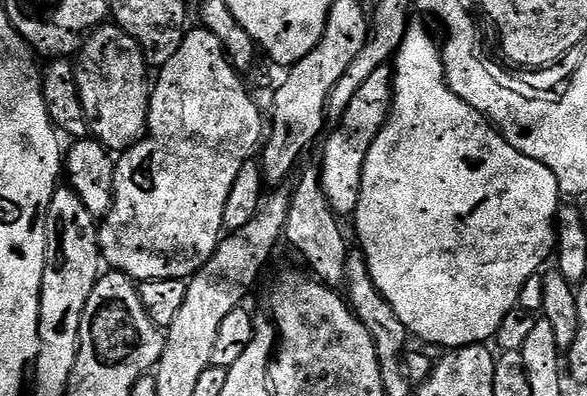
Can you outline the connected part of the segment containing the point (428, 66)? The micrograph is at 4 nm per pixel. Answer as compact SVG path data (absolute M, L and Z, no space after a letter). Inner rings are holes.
M417 22L410 23L407 34L403 38L400 50L397 51L395 57L395 67L393 68L393 109L389 112L389 121L383 126L383 130L375 138L375 142L371 144L371 150L367 150L367 158L364 162L363 186L359 194L359 206L355 213L355 221L357 220L357 236L361 239L359 245L360 251L363 253L367 266L371 270L371 278L375 282L375 286L383 294L383 298L387 298L387 302L391 302L391 310L395 310L396 316L399 317L399 322L403 322L403 326L407 326L410 337L422 340L425 344L438 344L441 350L452 350L455 348L466 348L468 344L485 344L492 341L496 337L499 326L503 322L503 318L507 318L510 310L518 307L521 299L521 291L527 282L527 278L538 275L542 271L541 263L548 256L554 255L557 247L557 225L558 225L558 209L563 204L563 197L555 174L551 174L551 170L547 170L547 166L543 166L543 162L535 162L535 158L527 158L523 154L519 154L519 150L515 150L515 146L511 146L505 141L505 137L489 123L489 120L479 114L479 110L475 110L471 106L467 106L467 102L463 102L463 98L459 98L459 94L455 94L449 89L449 84L445 81L445 64L441 61L442 49L435 41L429 37L429 32L423 25Z

